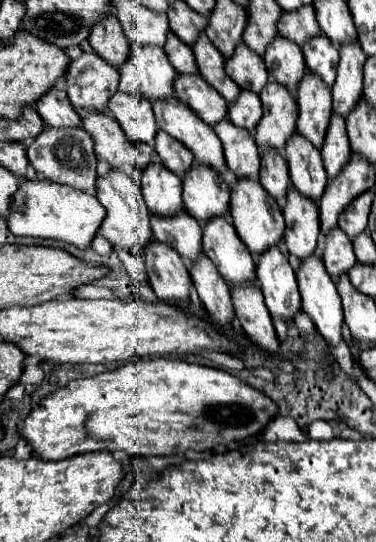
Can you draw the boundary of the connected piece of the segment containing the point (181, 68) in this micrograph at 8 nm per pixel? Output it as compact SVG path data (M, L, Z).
M169 33L169 37L167 37L165 53L177 73L181 73L181 75L197 75L199 73L195 57L193 57L193 49L189 45L183 45L173 33Z

